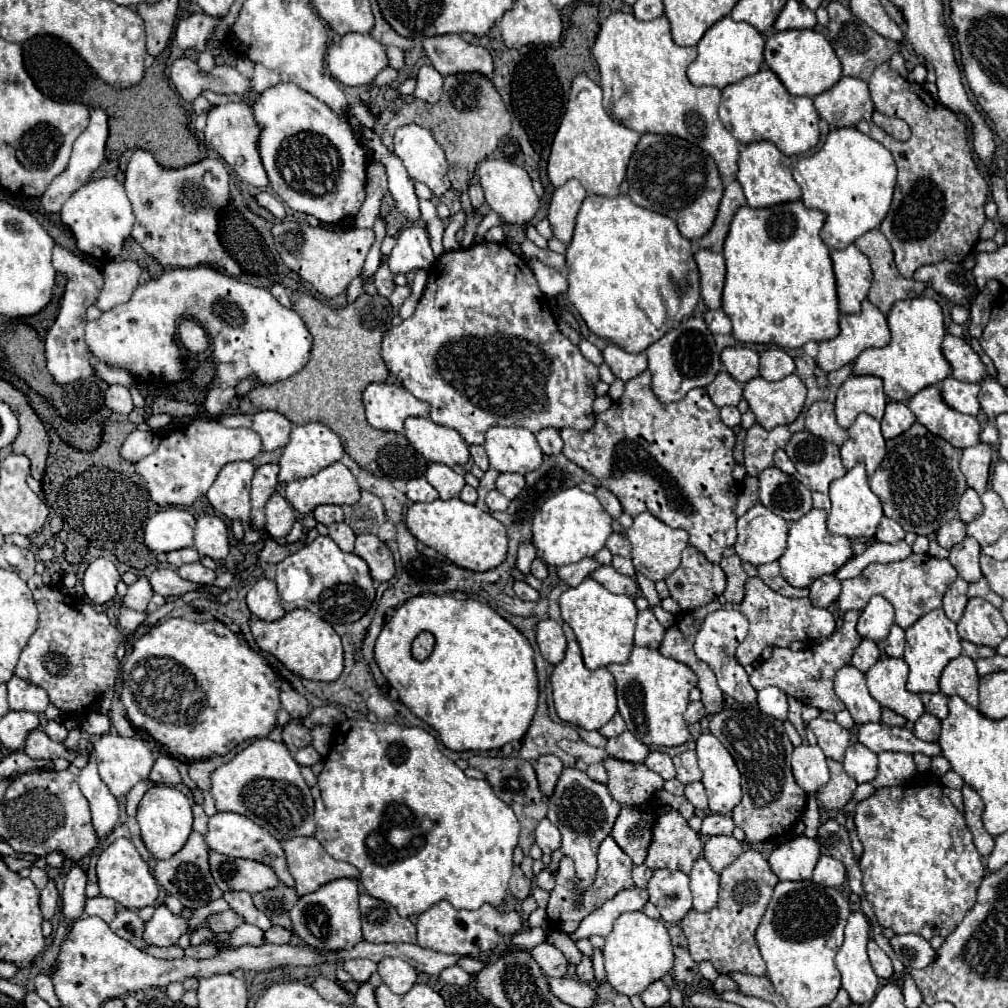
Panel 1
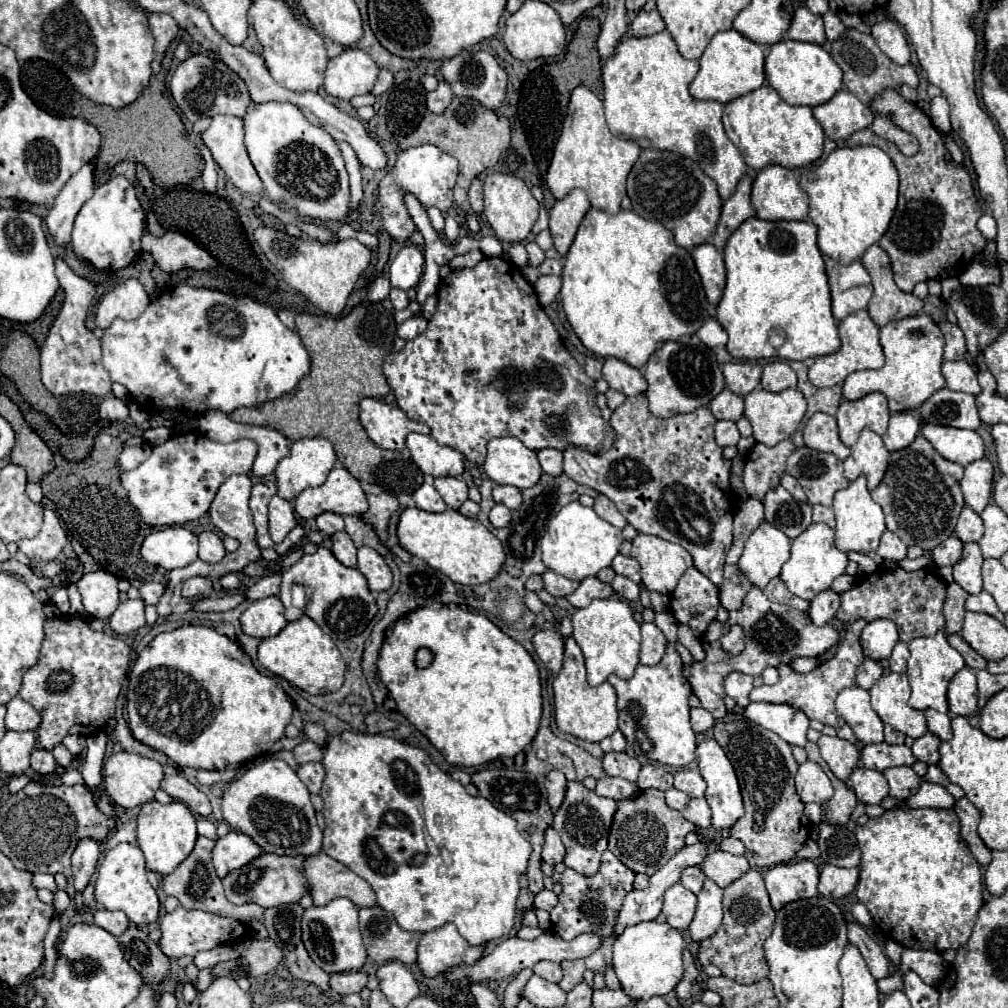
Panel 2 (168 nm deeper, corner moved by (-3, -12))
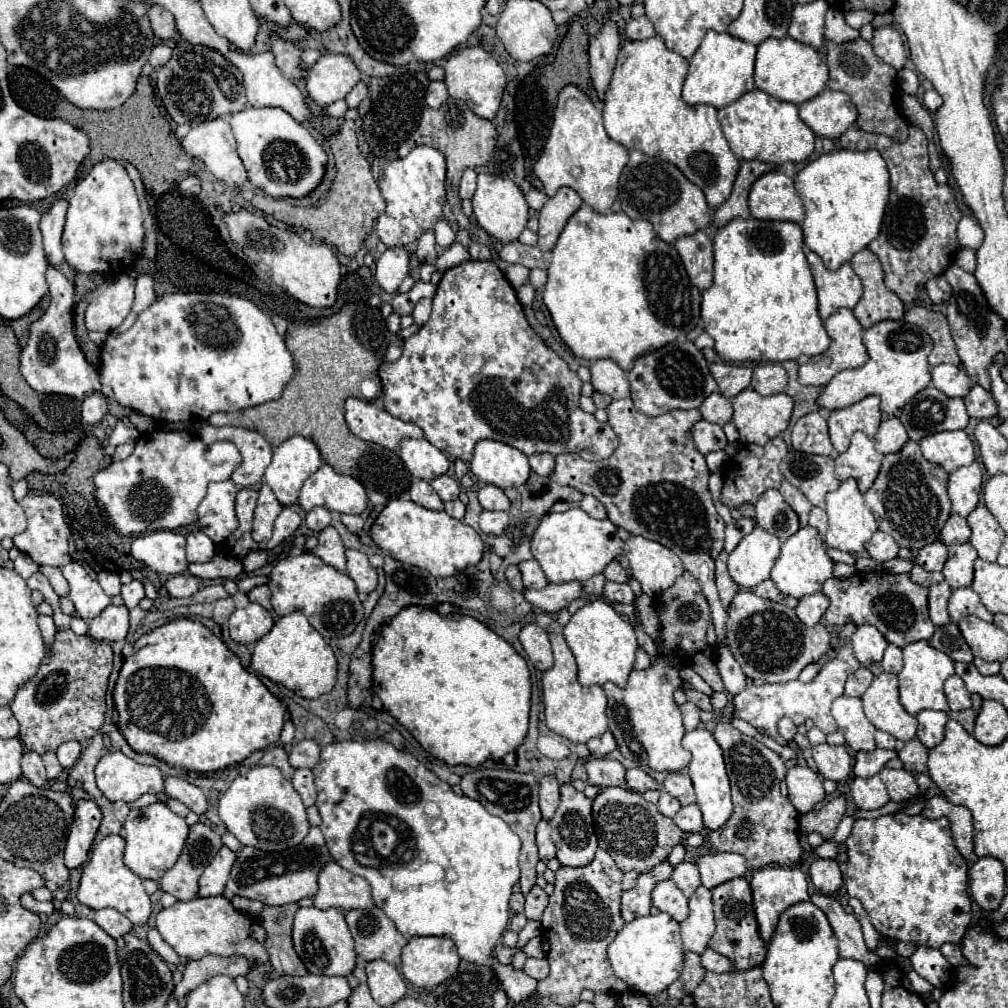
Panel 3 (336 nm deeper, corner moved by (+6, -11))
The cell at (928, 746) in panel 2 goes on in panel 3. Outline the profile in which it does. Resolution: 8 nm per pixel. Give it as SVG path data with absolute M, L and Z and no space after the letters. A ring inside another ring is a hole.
M919 739L909 741L901 751L899 759L903 761L903 769L909 773L925 773L927 771L927 749Z

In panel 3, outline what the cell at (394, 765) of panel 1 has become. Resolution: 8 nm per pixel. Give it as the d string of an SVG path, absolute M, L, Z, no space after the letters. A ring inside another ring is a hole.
M385 739L331 743L321 749L321 761L313 769L313 775L319 793L315 805L323 819L319 829L327 839L333 861L369 881L375 905L397 925L399 933L409 939L417 935L449 937L453 939L461 959L487 965L497 973L513 1003L529 997L535 991L535 979L527 977L521 969L513 969L513 965L491 965L493 949L501 941L509 921L511 889L519 881L521 839L511 831L511 827L503 819L491 815L479 801L455 795L453 789L423 763L409 753L397 751ZM355 845L363 845L365 851L357 851ZM421 865L431 867L423 883L409 885L403 891L393 887L393 871L415 871ZM447 871L451 871L451 877L447 877Z

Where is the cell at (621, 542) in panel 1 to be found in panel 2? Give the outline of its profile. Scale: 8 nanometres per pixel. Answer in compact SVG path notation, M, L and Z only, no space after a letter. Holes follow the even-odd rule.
M618 554L618 556L612 560L612 570L614 570L616 574L622 574L622 576L634 580L636 584L642 584L642 580L640 580L640 564L638 564L634 558L630 558L630 556Z

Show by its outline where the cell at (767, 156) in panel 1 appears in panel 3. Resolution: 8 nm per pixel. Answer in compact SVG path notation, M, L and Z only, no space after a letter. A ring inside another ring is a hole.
M769 171L761 175L749 193L749 211L755 219L767 221L793 221L805 219L801 197L795 193L793 179L781 171Z

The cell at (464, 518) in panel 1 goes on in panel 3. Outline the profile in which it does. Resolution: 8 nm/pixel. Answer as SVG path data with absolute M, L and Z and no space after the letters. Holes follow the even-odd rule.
M393 499L373 521L369 535L373 543L395 561L429 571L433 577L451 577L467 565L477 565L483 555L483 541L473 527L449 517L445 511L425 509L411 499Z

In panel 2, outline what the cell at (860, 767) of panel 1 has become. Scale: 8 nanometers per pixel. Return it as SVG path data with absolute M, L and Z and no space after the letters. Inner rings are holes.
M858 766L850 774L854 794L864 804L880 804L888 796L888 782L884 782L882 772Z

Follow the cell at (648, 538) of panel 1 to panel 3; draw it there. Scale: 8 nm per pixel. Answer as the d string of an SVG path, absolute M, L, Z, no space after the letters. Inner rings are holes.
M631 537L625 543L631 573L641 583L643 593L655 597L669 589L677 577L683 575L681 559L657 541L645 537Z

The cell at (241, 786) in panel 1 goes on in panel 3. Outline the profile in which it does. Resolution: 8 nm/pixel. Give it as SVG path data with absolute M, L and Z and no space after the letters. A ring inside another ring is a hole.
M251 767L241 773L219 799L219 817L243 845L263 851L295 847L309 833L305 805L277 767Z

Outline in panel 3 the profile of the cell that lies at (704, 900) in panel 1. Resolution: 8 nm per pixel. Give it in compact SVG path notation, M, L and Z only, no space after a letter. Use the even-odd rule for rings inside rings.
M701 885L689 897L689 917L681 923L683 947L687 951L701 955L707 949L707 943L713 937L713 933L715 933L715 919L713 919L711 891Z

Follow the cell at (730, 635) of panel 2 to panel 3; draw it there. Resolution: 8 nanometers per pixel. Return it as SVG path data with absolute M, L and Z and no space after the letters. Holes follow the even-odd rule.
M619 399L607 407L609 425L619 435L619 447L605 461L585 461L579 455L563 453L555 459L555 471L551 479L559 485L575 487L581 493L597 497L605 509L607 517L617 525L627 529L631 535L641 535L669 547L675 555L681 555L685 569L699 581L707 599L712 624L717 636L717 667L725 683L725 691L735 695L745 689L747 677L743 675L733 653L725 645L727 610L721 605L715 583L715 559L723 551L725 521L719 517L711 493L707 489L709 469L705 457L691 445L687 429L701 419L699 409L689 411L669 411L665 415L647 417L639 413L633 401Z

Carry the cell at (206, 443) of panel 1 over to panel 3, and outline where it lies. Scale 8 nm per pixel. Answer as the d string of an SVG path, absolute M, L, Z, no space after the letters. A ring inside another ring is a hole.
M153 431L141 435L135 443L135 451L123 459L113 461L109 467L95 473L95 499L103 503L109 523L115 527L119 535L141 535L147 531L173 531L185 527L197 519L197 505L207 493L207 483L211 481L227 481L231 473L239 467L239 449L227 441L217 441L213 445L205 445L197 435L187 431Z

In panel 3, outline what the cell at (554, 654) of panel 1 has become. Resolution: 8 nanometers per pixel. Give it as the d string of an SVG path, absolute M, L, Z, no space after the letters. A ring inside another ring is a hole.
M529 623L521 629L519 633L519 641L527 653L527 657L531 659L531 663L541 669L547 671L553 665L553 653L551 653L551 643L547 639L547 633L537 625L537 623Z

